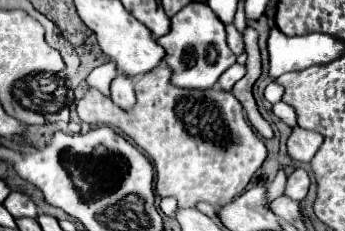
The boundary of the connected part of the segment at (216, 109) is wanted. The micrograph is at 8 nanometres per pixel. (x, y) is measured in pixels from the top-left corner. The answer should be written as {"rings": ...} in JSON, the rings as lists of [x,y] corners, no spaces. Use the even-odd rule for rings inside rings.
{"rings":[[[162,62],[150,72],[136,78],[136,104],[130,110],[122,110],[112,102],[110,96],[104,96],[96,88],[88,88],[84,98],[78,102],[78,116],[84,124],[100,126],[108,124],[112,128],[122,130],[122,134],[132,140],[138,148],[142,148],[154,162],[156,168],[156,194],[158,196],[174,196],[180,208],[196,206],[196,202],[204,200],[212,206],[224,206],[234,200],[256,172],[262,168],[268,158],[268,150],[264,142],[252,132],[246,116],[242,112],[242,104],[222,90],[182,90],[170,84],[170,68]]]}

